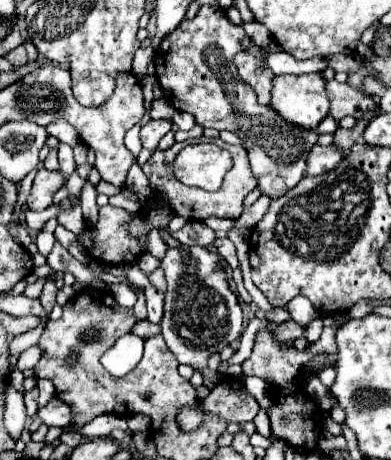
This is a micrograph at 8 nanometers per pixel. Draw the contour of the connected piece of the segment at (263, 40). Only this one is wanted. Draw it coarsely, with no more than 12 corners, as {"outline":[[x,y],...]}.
{"outline":[[244,22],[252,44],[266,48],[272,42],[270,30],[258,22]]}

